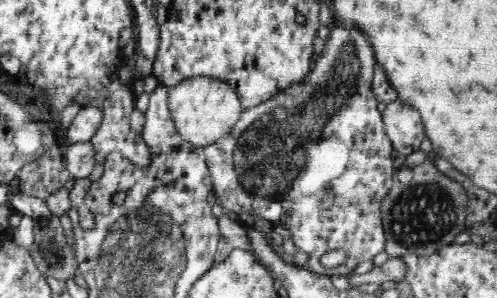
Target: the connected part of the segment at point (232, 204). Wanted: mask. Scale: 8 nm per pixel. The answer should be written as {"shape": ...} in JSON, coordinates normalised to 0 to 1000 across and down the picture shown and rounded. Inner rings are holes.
{"shape":[[[674,67],[664,84],[664,114],[660,134],[648,161],[648,174],[640,188],[630,188],[626,232],[604,275],[584,279],[575,299],[561,299],[555,315],[537,329],[531,342],[505,359],[495,359],[467,436],[443,470],[408,493],[414,550],[421,564],[421,581],[429,611],[429,651],[435,661],[439,685],[453,711],[481,708],[505,721],[513,732],[541,738],[555,755],[573,785],[579,785],[590,805],[596,829],[608,839],[620,859],[620,889],[614,896],[624,913],[666,926],[704,926],[728,879],[748,872],[757,852],[765,852],[775,839],[777,782],[773,755],[769,755],[767,685],[779,648],[789,631],[791,607],[797,601],[797,570],[789,560],[789,544],[795,530],[789,473],[777,450],[777,433],[771,419],[771,383],[761,369],[761,332],[748,295],[753,248],[761,221],[757,201],[757,174],[748,158],[748,141],[740,134],[740,121],[720,97],[716,84],[700,87],[688,74]],[[690,836],[700,849],[696,872],[686,886],[686,896],[674,906],[664,906],[644,883],[644,866],[650,852],[666,842]]]}

